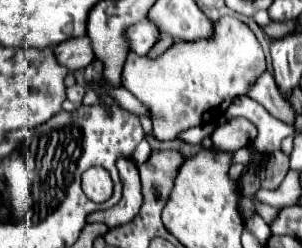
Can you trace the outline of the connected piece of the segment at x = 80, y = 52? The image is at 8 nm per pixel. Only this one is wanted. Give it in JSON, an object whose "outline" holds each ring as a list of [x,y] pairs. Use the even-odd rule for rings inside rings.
{"outline":[[[77,37],[71,41],[59,43],[53,47],[53,53],[55,53],[57,63],[67,67],[69,71],[83,69],[95,59],[93,49],[91,49],[91,41],[87,41],[87,37]]]}

